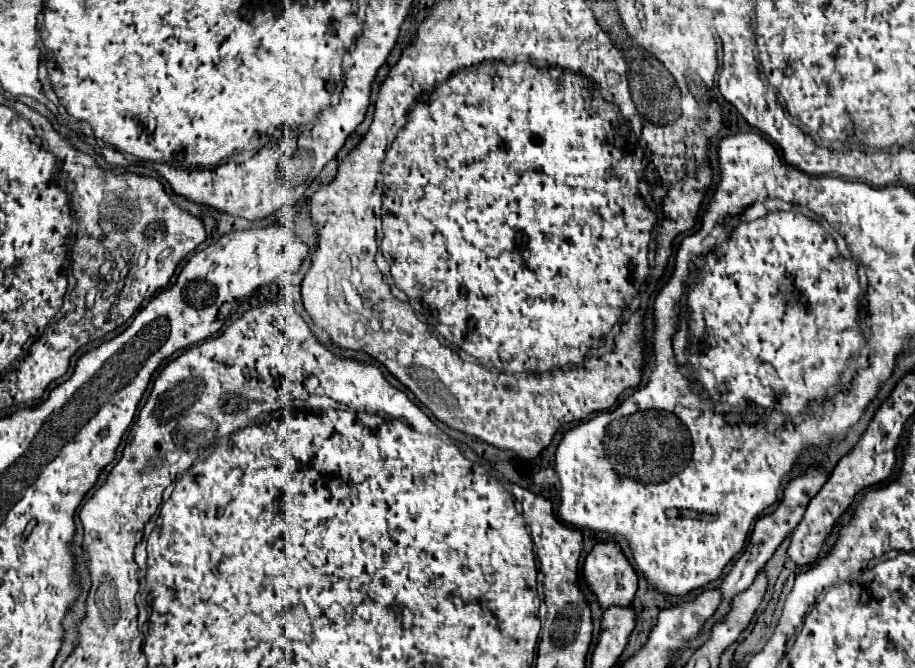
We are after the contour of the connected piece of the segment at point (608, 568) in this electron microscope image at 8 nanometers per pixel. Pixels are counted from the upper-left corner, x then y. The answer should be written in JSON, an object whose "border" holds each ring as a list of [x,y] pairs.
{"border":[[[598,541],[584,561],[584,577],[604,609],[628,605],[636,593],[636,571],[616,541]]]}

